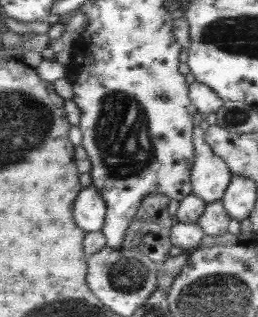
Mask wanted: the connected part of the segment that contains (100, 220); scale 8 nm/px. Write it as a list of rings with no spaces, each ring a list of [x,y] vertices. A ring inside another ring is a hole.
[[[94,185],[85,188],[85,191],[78,197],[75,209],[78,223],[87,232],[103,231],[109,216],[109,206]]]

